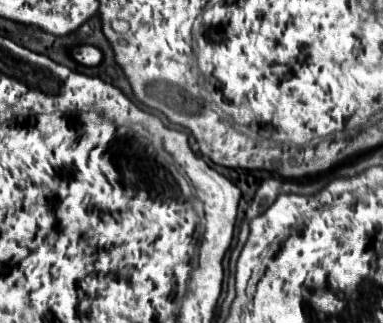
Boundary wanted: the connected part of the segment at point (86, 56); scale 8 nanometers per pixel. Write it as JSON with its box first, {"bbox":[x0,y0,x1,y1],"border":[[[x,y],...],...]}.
{"bbox":[71,46,103,66],"border":[[[77,46],[71,56],[85,66],[99,66],[103,62],[103,52],[95,46]]]}

